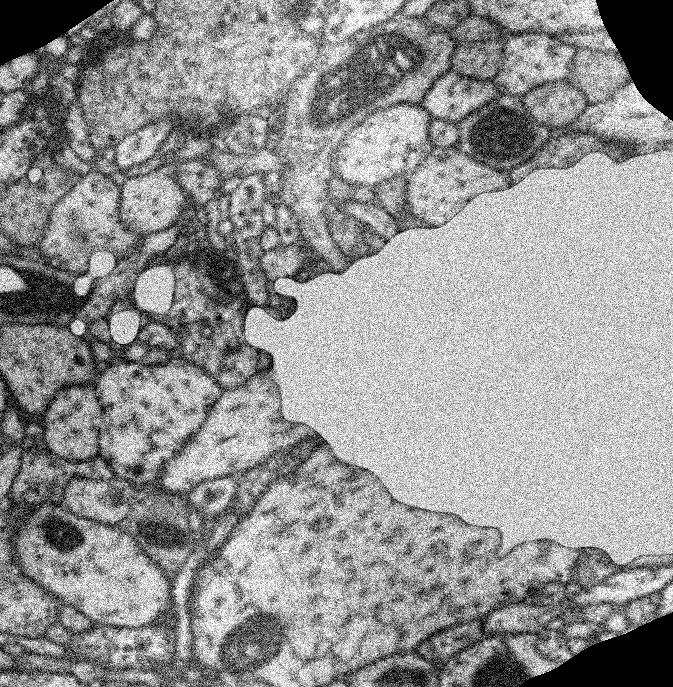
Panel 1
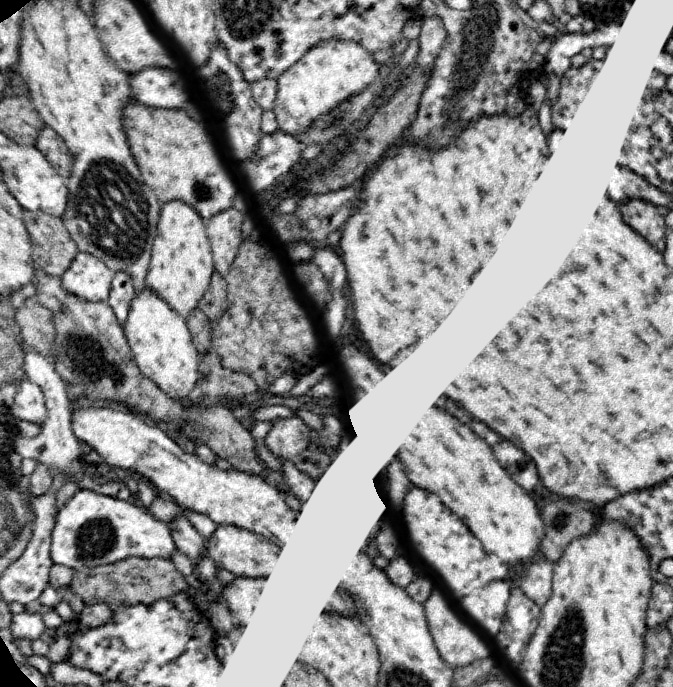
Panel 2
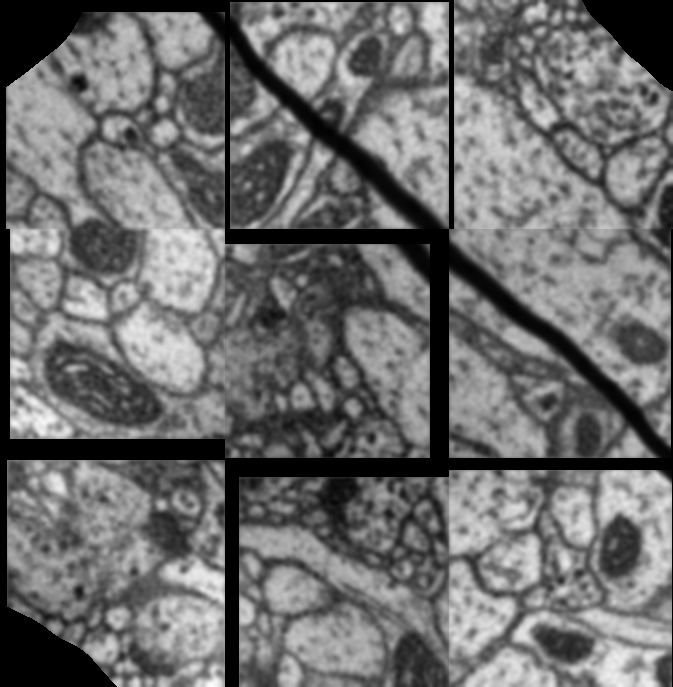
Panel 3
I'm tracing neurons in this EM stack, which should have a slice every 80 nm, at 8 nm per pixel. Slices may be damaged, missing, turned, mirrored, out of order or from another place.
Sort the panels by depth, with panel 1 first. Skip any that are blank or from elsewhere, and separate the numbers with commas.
1, 3, 2

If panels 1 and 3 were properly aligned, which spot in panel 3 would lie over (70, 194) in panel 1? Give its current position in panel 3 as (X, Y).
(304, 658)

